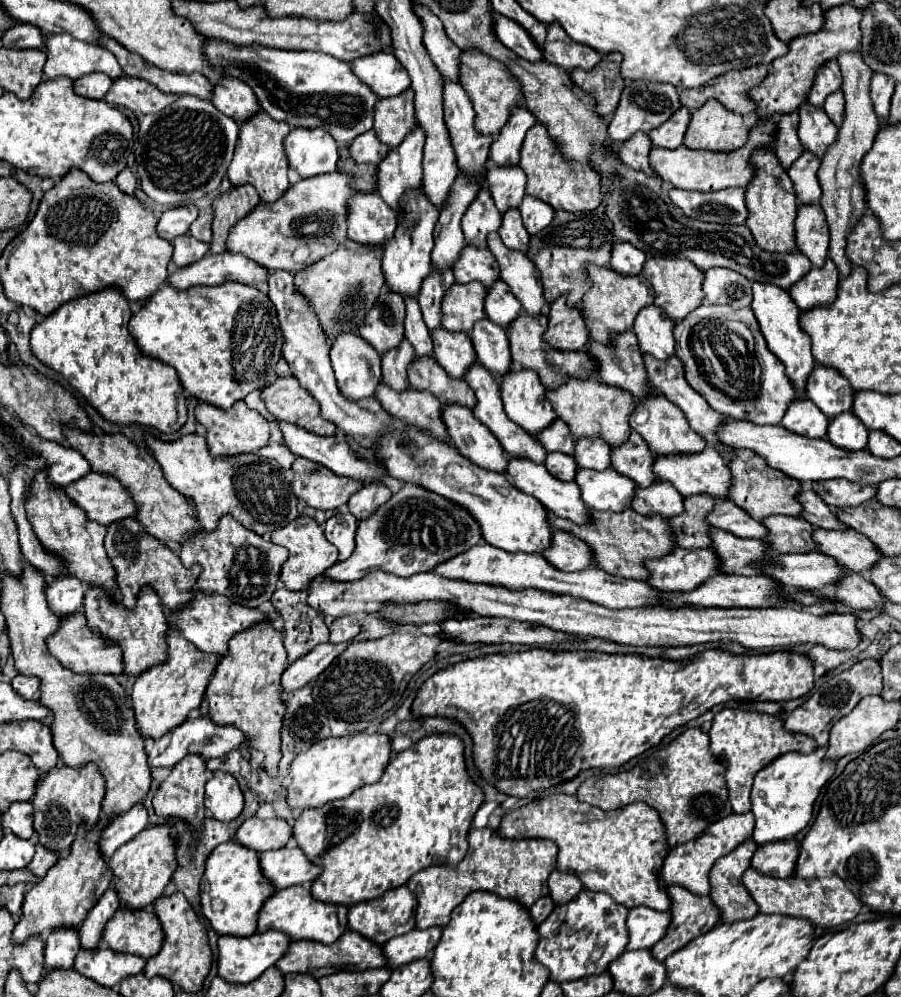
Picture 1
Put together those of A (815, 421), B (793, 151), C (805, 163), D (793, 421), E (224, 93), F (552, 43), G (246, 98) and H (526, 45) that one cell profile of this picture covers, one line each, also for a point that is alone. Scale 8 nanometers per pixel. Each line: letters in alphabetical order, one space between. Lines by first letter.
A D
B
C
E G
F
H

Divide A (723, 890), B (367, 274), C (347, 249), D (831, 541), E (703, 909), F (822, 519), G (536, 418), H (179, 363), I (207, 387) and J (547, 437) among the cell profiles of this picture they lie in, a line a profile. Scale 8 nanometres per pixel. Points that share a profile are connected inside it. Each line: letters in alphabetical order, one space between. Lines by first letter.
A
B C
D
E
F
G
H I
J

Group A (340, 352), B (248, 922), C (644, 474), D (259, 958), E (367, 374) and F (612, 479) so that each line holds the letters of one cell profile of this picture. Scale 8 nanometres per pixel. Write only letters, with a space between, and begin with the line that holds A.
A E
B
C
D
F

